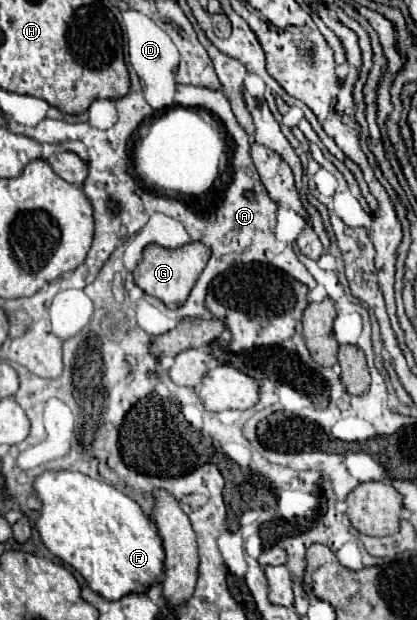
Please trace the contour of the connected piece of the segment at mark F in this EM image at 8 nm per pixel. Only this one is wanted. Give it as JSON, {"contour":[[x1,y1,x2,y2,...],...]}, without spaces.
{"contour":[[48,470,36,476,34,494,40,500,36,530,44,546,64,564,70,564,74,570,78,570,88,586,104,600,120,600,130,592,146,592,152,584,156,584,158,576,164,570,162,540,154,522,150,522,150,518,132,498,106,482,70,470]]}

